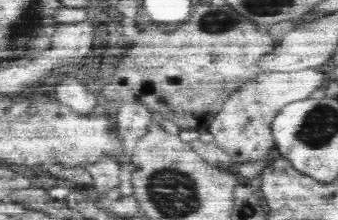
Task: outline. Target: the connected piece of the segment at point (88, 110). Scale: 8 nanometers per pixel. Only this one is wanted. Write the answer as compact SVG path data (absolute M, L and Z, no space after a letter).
M67 80L63 84L57 86L55 90L55 96L57 96L57 102L67 108L69 112L76 114L77 116L91 116L93 110L95 110L95 96L87 94L85 92L87 88L79 86L75 80Z

